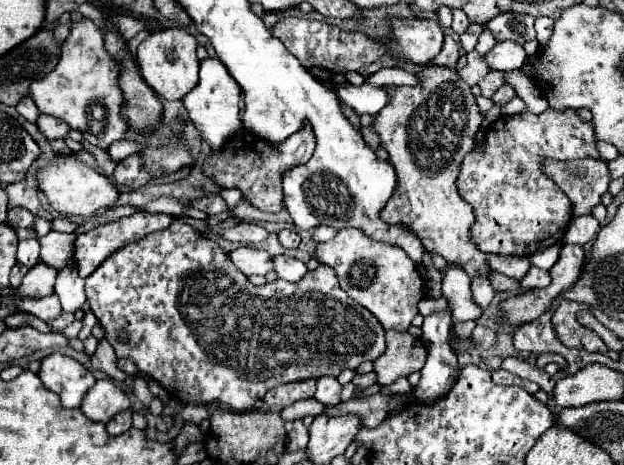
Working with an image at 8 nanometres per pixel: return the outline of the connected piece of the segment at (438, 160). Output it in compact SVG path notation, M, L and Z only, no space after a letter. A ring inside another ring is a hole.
M424 67L422 75L424 81L416 87L388 85L386 89L388 93L392 93L392 101L380 113L374 115L372 127L380 135L380 143L388 151L388 161L392 163L398 175L398 189L384 207L382 217L388 223L402 223L408 229L412 229L430 253L444 257L448 267L458 265L470 277L490 277L492 269L488 265L488 259L484 253L480 253L470 235L470 227L476 219L474 209L460 197L456 187L460 165L468 151L472 151L474 147L474 135L480 129L482 113L476 105L476 97L470 93L470 87L462 81L462 77L456 71L448 67Z

